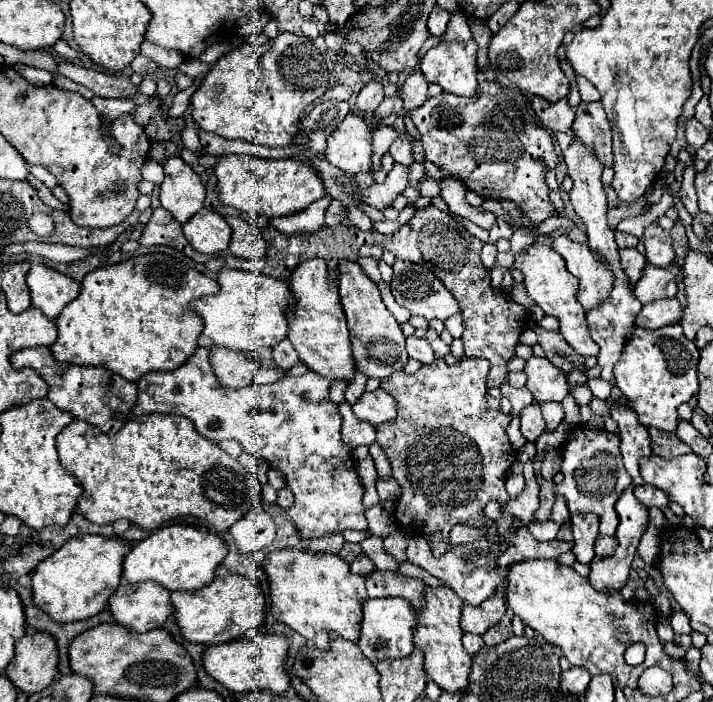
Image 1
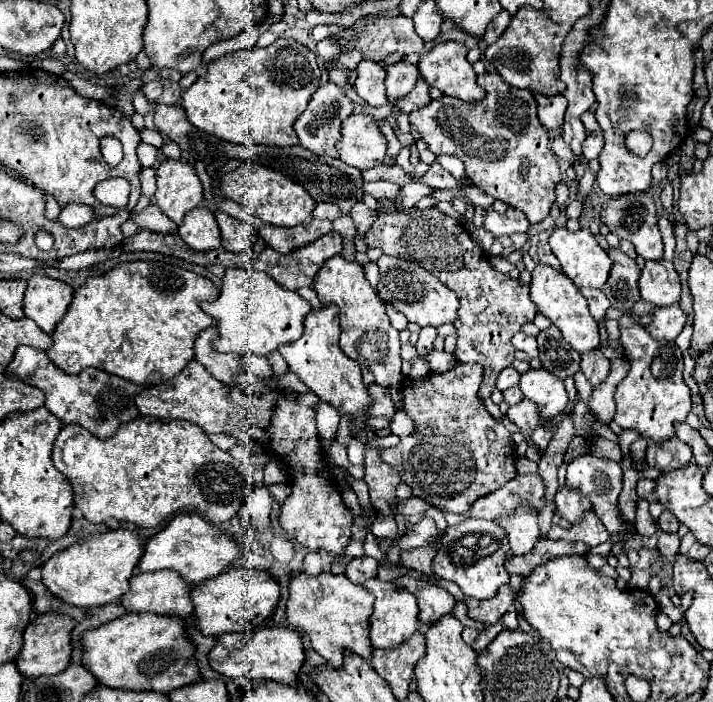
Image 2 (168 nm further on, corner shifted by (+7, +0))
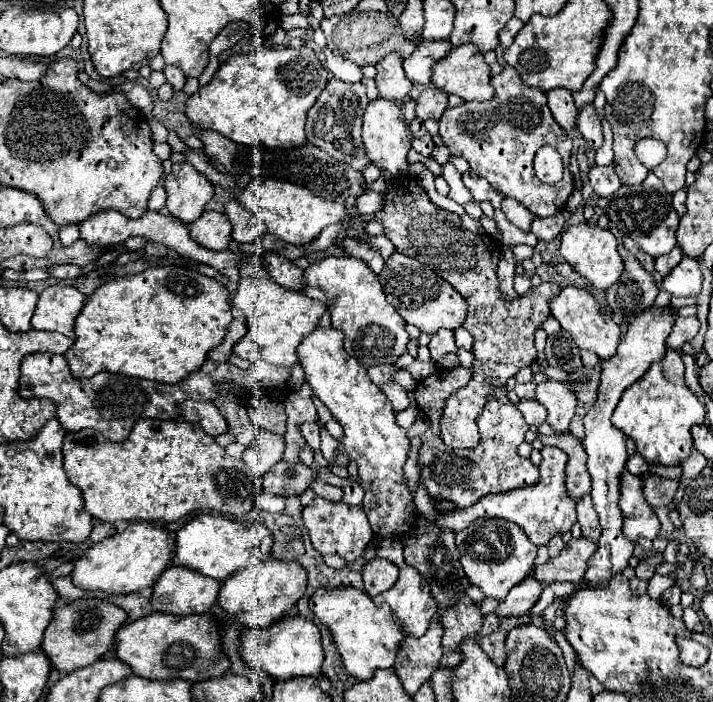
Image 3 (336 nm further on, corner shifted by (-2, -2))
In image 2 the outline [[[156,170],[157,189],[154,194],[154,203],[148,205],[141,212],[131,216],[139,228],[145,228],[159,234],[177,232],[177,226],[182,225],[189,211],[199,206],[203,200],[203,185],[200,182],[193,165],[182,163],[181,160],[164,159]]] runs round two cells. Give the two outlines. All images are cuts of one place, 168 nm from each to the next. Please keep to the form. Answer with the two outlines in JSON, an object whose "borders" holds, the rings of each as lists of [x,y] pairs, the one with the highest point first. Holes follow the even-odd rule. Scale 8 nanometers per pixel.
{"borders":[[[[164,159],[156,170],[154,203],[177,226],[203,200],[203,185],[193,165]]],[[[155,203],[148,205],[131,218],[139,228],[145,228],[155,233],[170,234],[170,232],[177,232],[177,225],[169,217],[166,217]]]]}

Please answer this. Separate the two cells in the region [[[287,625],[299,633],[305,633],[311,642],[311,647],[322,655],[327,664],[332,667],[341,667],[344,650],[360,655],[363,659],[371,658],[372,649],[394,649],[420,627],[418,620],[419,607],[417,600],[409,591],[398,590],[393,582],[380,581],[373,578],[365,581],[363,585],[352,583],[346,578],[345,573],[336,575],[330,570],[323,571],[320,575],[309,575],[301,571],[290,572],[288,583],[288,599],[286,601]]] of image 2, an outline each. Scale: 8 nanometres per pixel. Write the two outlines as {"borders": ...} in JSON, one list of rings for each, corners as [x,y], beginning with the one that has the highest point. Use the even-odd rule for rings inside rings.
{"borders":[[[[330,570],[323,571],[320,575],[309,575],[301,571],[290,572],[290,583],[288,583],[288,599],[286,601],[287,625],[293,627],[299,633],[305,633],[311,642],[311,647],[322,655],[327,664],[332,667],[341,667],[344,650],[360,655],[369,660],[372,654],[372,644],[369,638],[369,618],[373,610],[375,597],[364,589],[363,585],[352,583],[346,578],[345,573],[336,575]]],[[[377,578],[368,579],[364,582],[363,587],[375,597],[369,618],[369,638],[373,649],[394,649],[416,633],[420,627],[419,607],[411,592],[398,590],[393,582],[380,581]]]]}

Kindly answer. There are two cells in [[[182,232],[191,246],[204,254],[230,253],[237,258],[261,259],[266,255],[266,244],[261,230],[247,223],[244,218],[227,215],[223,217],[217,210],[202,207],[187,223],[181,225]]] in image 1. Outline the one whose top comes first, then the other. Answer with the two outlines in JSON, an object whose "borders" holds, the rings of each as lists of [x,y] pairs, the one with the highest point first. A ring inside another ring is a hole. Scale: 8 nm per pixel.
{"borders":[[[[204,206],[187,223],[182,224],[181,228],[195,250],[211,256],[228,253],[232,231],[217,210]]],[[[227,215],[224,218],[232,231],[228,246],[230,255],[246,259],[261,259],[266,255],[266,244],[261,230],[247,223],[241,216]]]]}

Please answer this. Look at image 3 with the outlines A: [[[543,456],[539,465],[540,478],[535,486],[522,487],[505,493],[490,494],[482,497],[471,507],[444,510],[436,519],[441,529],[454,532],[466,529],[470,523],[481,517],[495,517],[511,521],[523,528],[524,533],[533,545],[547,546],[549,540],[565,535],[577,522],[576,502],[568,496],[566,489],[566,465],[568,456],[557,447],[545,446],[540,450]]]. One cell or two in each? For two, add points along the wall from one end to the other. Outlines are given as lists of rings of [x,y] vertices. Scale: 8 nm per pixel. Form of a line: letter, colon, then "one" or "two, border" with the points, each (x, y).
A: one

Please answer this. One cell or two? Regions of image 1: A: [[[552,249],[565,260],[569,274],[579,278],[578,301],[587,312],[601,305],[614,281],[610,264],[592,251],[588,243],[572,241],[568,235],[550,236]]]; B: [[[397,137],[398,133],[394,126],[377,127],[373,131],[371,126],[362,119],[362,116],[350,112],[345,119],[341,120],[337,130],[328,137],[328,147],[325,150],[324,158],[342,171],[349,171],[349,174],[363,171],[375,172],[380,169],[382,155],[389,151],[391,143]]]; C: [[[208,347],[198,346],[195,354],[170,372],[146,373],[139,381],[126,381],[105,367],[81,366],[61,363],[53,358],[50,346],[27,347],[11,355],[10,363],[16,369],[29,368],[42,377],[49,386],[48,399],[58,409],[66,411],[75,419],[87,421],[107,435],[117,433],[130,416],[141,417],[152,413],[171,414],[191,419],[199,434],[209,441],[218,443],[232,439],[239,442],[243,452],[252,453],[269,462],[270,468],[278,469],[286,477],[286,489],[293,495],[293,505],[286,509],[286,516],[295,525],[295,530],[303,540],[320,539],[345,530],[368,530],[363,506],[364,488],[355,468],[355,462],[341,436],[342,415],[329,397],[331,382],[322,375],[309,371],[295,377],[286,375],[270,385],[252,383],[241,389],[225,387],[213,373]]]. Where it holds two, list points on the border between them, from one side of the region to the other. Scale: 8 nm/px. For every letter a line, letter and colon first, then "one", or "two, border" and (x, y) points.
A: one
B: two, border (373, 131), (371, 133), (373, 141), (372, 171)
C: two, border (136, 382), (137, 399), (132, 407), (131, 414)

